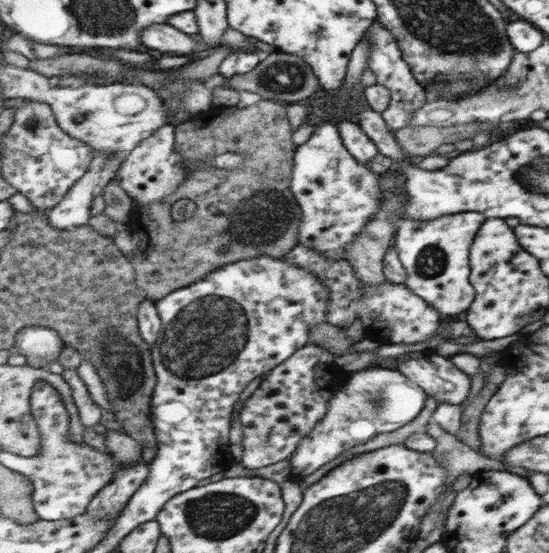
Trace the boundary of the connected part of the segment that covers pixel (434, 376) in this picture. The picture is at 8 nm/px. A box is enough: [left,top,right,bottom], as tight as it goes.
[397,351,472,405]

